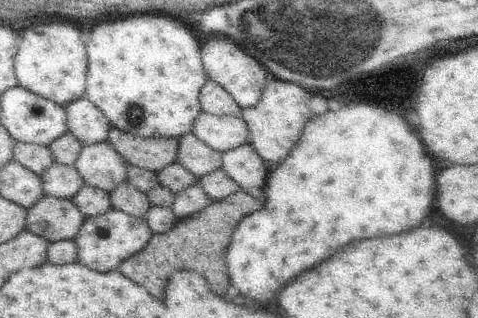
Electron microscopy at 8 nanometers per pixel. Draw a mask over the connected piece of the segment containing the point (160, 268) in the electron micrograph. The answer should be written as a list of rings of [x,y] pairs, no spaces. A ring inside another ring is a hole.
[[[242,189],[222,201],[213,201],[200,213],[194,213],[186,219],[178,220],[168,233],[153,235],[152,239],[148,241],[148,245],[140,253],[135,253],[126,261],[122,261],[118,270],[124,277],[146,287],[148,293],[156,299],[164,299],[164,289],[166,289],[168,277],[182,269],[186,269],[186,271],[194,269],[200,275],[204,275],[206,279],[220,277],[222,281],[208,281],[212,287],[216,287],[214,289],[216,293],[218,293],[218,289],[228,289],[226,256],[232,233],[234,233],[236,225],[242,221],[242,217],[258,211],[262,207],[262,203],[264,201],[261,200],[260,195],[251,194]]]

